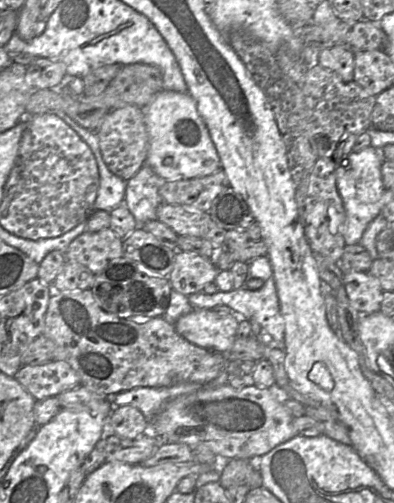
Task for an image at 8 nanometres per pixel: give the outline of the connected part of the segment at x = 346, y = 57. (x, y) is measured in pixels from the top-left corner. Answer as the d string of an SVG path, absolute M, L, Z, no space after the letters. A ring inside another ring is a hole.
M341 44L326 45L319 49L316 63L336 73L344 82L354 81L354 51Z

